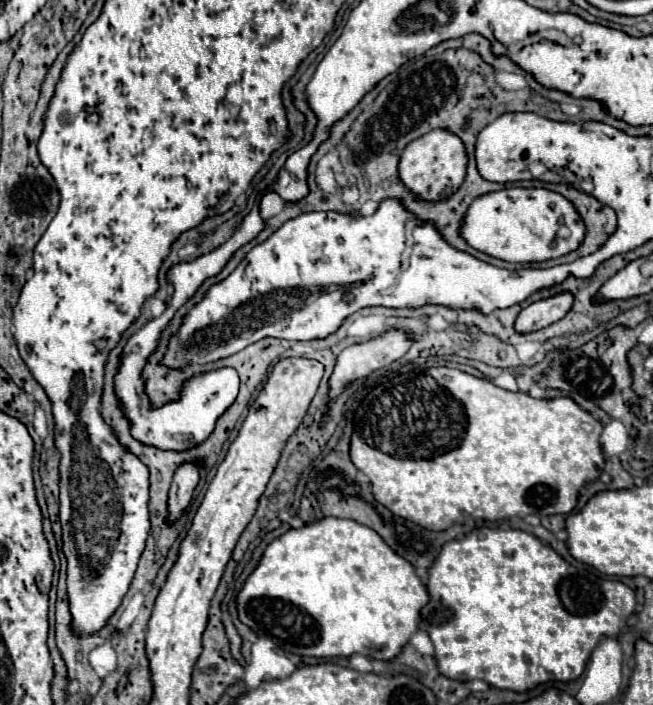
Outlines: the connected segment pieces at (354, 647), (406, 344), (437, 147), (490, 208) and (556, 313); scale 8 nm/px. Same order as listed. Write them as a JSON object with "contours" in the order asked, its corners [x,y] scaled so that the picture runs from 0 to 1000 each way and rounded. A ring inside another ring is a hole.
{"contours":[[[[498,733],[485,742],[476,742],[476,745],[467,745],[461,750],[443,750],[436,759],[430,759],[427,765],[421,765],[397,804],[381,816],[381,821],[375,824],[369,841],[363,844],[363,864],[366,864],[366,878],[381,889],[387,892],[397,904],[412,904],[424,921],[436,923],[436,926],[452,926],[452,929],[461,929],[461,932],[538,932],[544,926],[550,929],[559,929],[565,935],[583,935],[583,938],[596,938],[596,935],[605,935],[617,918],[626,912],[629,901],[642,895],[642,881],[645,881],[645,864],[648,858],[657,855],[657,841],[654,841],[654,833],[651,827],[639,818],[632,801],[626,796],[620,796],[617,790],[611,790],[587,765],[577,753],[559,748],[559,745],[550,745],[547,739],[538,739],[538,736],[516,736],[516,733]]],[[[602,467],[602,470],[593,470],[593,472],[587,472],[587,475],[580,475],[580,478],[568,481],[568,484],[547,487],[547,489],[538,489],[538,492],[525,495],[522,504],[516,506],[516,515],[513,515],[510,529],[507,529],[507,535],[504,535],[504,569],[510,572],[510,569],[513,569],[538,543],[544,543],[547,538],[565,535],[571,526],[577,526],[577,523],[583,523],[583,521],[593,521],[593,518],[599,518],[602,512],[614,509],[614,506],[623,501],[626,492],[629,492],[626,475],[623,475],[620,470],[605,470],[605,467]]],[[[666,183],[663,189],[654,189],[651,194],[642,194],[629,200],[611,228],[611,254],[617,262],[636,274],[642,285],[678,285],[691,279],[703,262],[712,254],[712,240],[715,240],[715,220],[712,209],[706,206],[703,194],[694,194],[694,189],[681,189],[681,183]]],[[[783,265],[730,279],[706,316],[706,336],[730,356],[779,373],[828,373],[890,350],[899,322],[859,274],[835,267]]],[[[859,416],[850,421],[832,424],[832,427],[819,427],[795,444],[789,455],[789,470],[813,472],[813,470],[841,464],[859,450],[865,450],[865,444],[874,438],[874,430],[877,430],[877,421],[871,421],[871,416]]]]}

